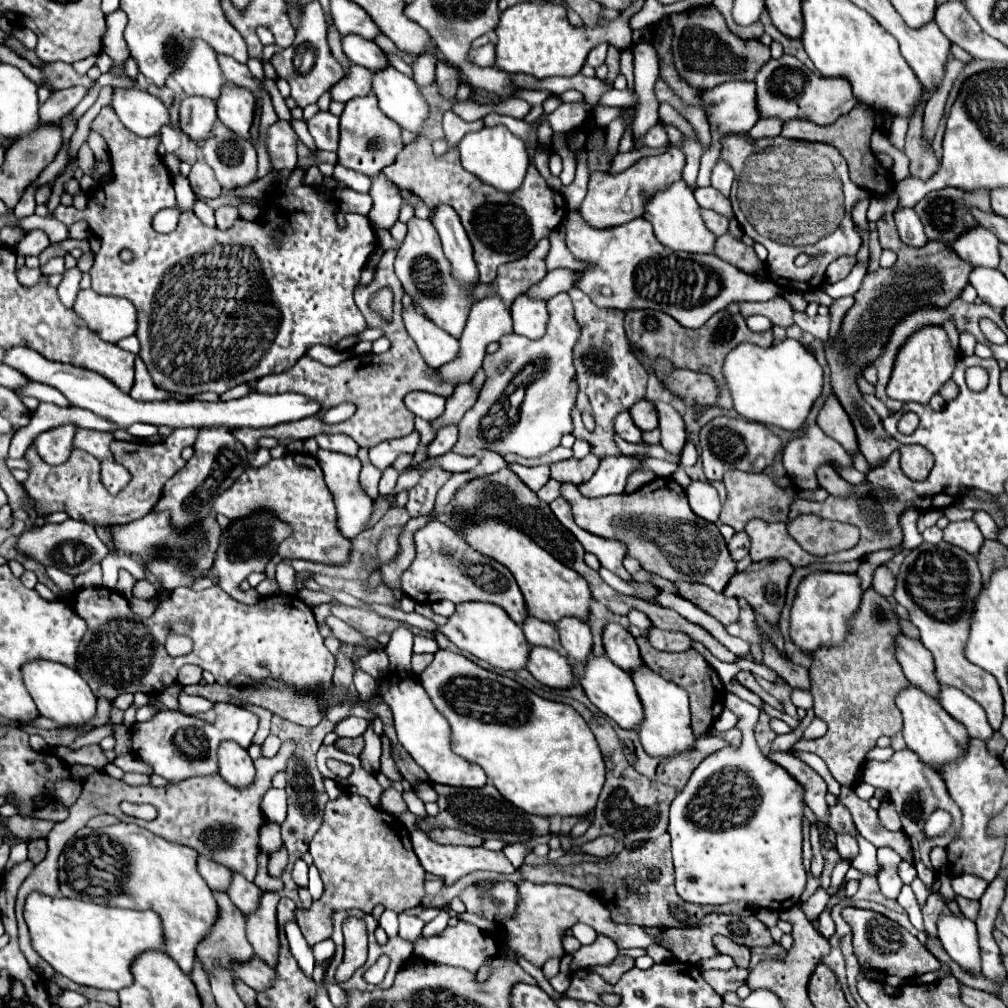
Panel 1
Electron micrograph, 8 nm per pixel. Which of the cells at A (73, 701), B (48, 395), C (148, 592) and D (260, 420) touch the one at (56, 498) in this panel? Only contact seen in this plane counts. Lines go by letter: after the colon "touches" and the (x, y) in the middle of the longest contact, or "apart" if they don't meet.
A: apart
B: apart
C: apart
D: touches (186, 427)

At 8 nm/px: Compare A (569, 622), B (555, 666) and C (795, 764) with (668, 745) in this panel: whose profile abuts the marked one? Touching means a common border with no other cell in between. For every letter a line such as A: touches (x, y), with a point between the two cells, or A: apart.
A: apart
B: apart
C: apart

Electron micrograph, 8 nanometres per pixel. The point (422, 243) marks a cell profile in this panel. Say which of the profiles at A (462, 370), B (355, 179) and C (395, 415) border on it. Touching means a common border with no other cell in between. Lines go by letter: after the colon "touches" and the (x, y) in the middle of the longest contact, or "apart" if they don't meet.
A: touches (469, 311)
B: apart
C: touches (396, 274)

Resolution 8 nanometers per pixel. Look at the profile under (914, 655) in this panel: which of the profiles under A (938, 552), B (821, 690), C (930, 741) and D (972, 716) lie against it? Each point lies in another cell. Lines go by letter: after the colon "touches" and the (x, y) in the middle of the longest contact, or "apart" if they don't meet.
A: touches (931, 658)
B: touches (898, 661)
C: touches (923, 691)
D: touches (939, 690)

